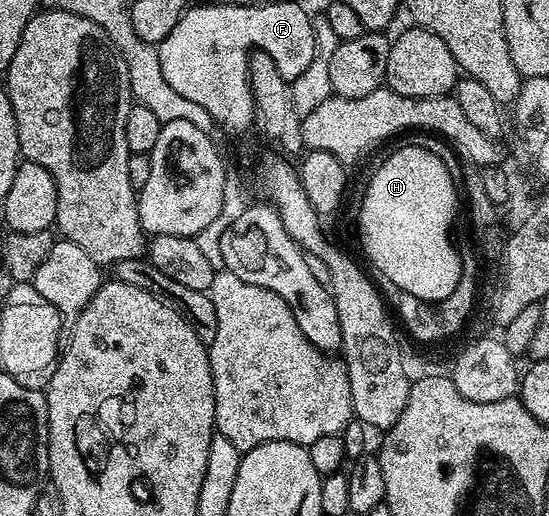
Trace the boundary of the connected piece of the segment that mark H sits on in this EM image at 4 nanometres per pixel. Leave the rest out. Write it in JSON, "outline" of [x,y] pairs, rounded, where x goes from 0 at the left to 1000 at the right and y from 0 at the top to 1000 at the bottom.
{"outline":[[[736,281],[690,314],[674,355],[670,390],[659,390],[663,415],[652,424],[663,434],[663,475],[670,475],[678,506],[685,506],[721,552],[736,552],[736,560],[750,560],[750,568],[765,568],[765,576],[809,576],[809,568],[831,552],[831,498],[823,498],[823,483],[816,483],[816,421],[834,421],[832,345],[820,339],[818,324],[801,312],[800,295],[785,297],[772,281]]]}

